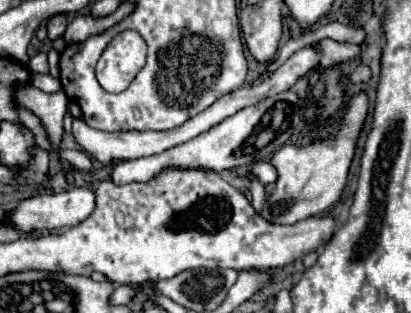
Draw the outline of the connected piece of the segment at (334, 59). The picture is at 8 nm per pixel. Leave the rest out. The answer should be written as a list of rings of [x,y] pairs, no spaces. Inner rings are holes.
[[[322,40],[322,42],[318,42],[318,46],[322,50],[322,60],[320,60],[322,68],[330,68],[336,64],[346,64],[346,62],[362,58],[362,48],[358,44],[342,44],[336,40]]]

